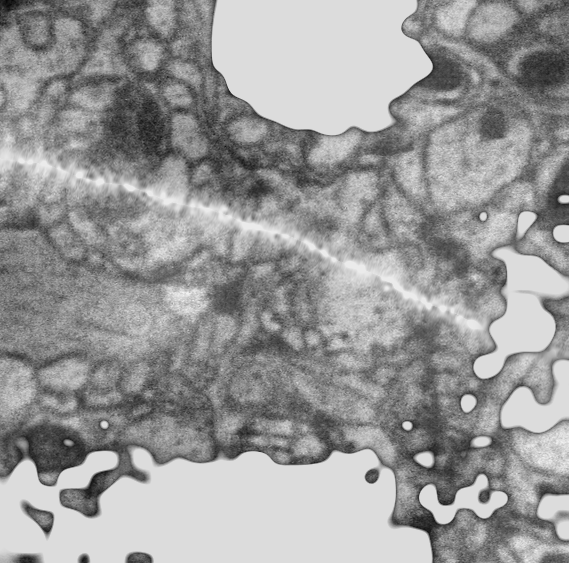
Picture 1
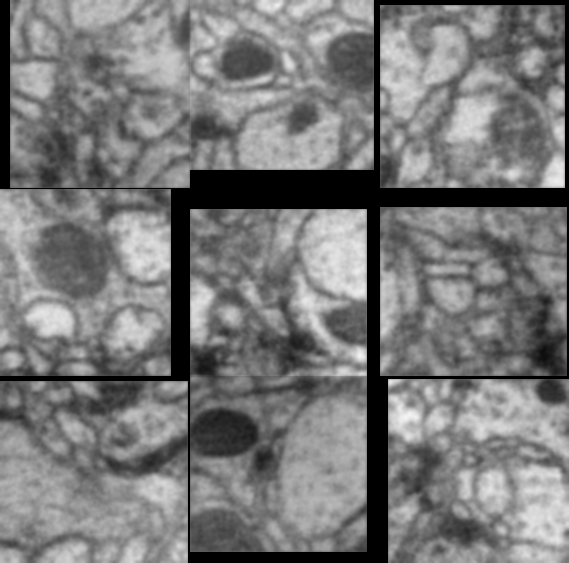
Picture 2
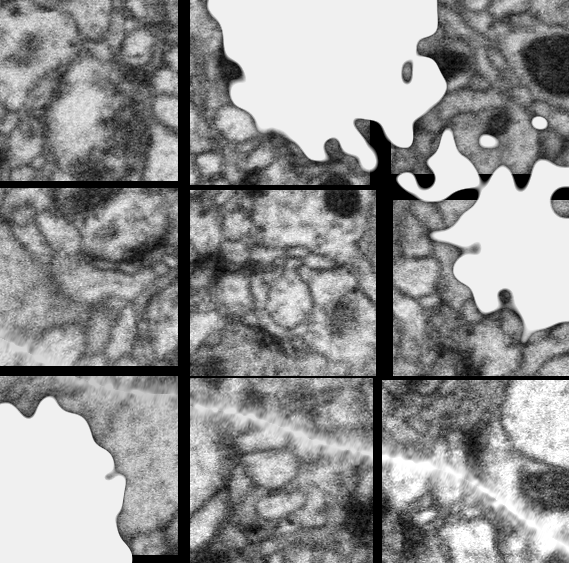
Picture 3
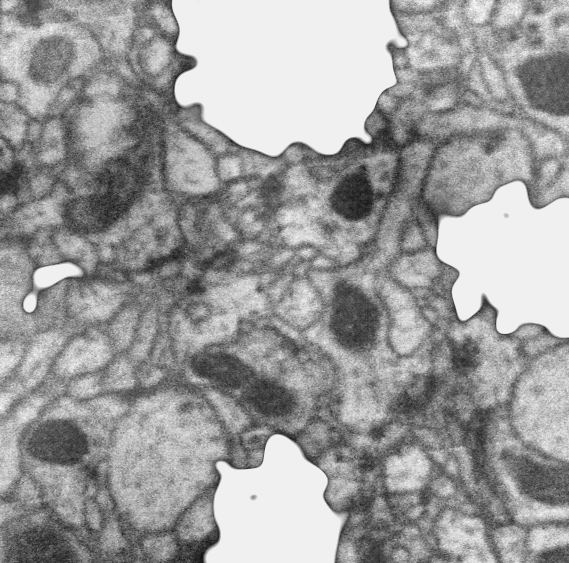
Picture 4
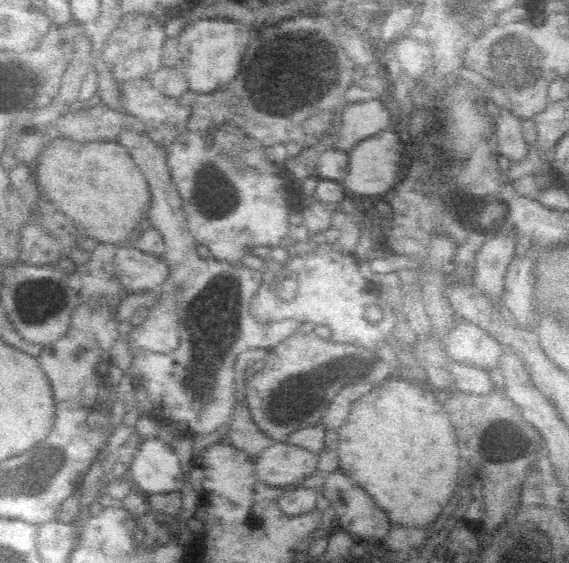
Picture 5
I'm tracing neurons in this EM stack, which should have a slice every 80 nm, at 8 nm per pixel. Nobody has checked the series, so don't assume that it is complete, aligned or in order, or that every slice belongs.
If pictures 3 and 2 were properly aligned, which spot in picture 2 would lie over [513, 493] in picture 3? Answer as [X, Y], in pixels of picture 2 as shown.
[316, 321]

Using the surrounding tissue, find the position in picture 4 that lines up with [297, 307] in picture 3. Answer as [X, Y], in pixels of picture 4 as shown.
[308, 308]

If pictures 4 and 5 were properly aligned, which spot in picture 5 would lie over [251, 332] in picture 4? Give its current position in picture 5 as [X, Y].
[317, 332]

